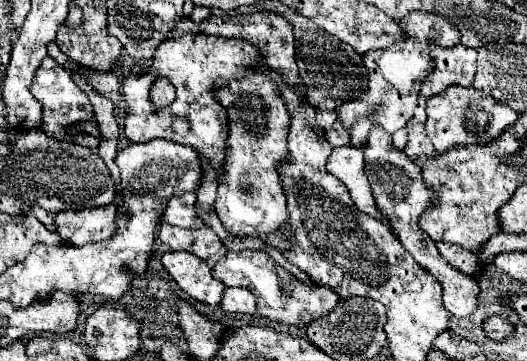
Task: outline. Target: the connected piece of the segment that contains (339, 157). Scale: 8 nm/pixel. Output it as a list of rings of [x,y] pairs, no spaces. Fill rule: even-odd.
[[[335,148],[327,162],[327,170],[331,174],[335,174],[347,186],[355,206],[359,210],[363,210],[365,214],[375,216],[387,224],[387,220],[383,216],[379,216],[379,210],[375,206],[363,166],[365,166],[363,152],[359,148]]]

